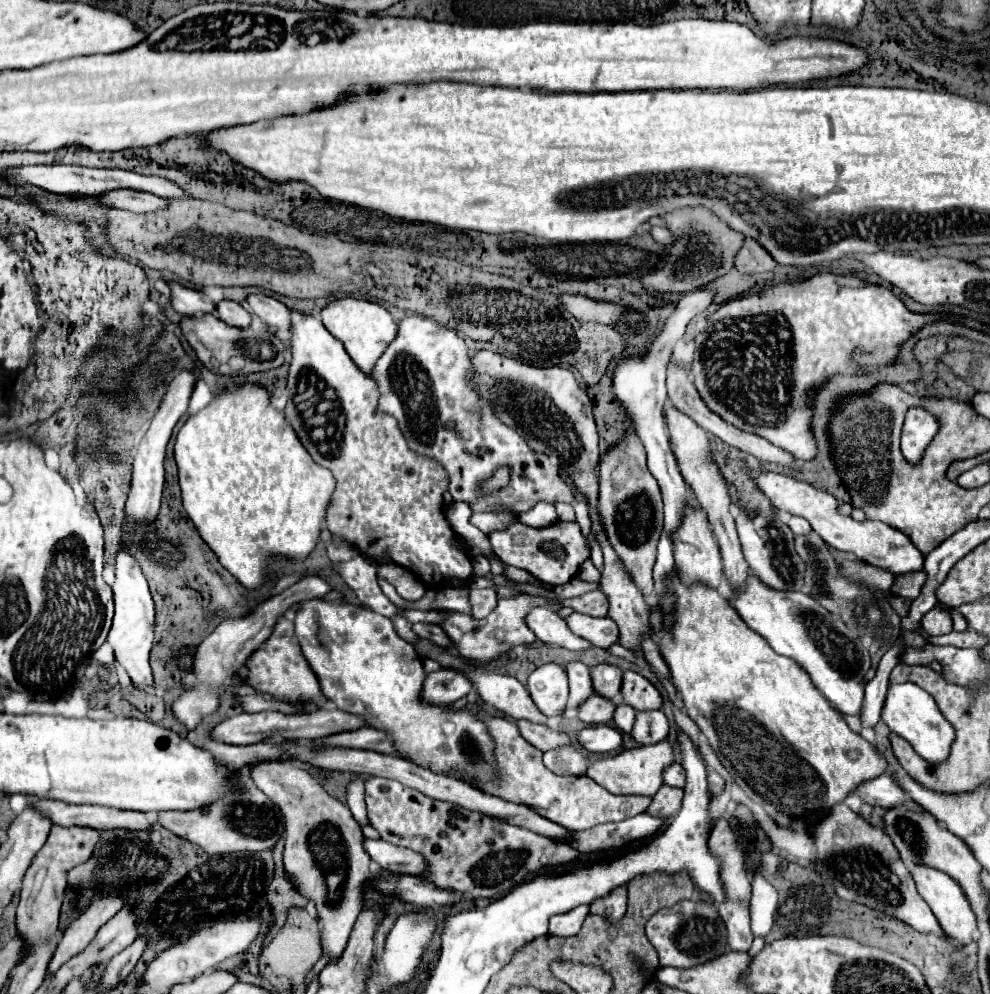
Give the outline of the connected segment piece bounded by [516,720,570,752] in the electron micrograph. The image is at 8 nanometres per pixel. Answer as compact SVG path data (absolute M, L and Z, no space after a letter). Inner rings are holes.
M518 720L516 724L518 724L522 736L542 752L570 744L570 736L566 732L560 732L558 728L550 728L544 724L532 724L526 720Z

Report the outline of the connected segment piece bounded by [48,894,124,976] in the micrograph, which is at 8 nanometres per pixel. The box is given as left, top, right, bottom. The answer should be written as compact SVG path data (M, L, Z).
M104 894L92 900L92 904L86 910L82 910L60 934L56 952L48 962L48 976L56 974L64 962L80 954L92 942L100 926L104 926L122 906L124 906L124 896L118 894Z

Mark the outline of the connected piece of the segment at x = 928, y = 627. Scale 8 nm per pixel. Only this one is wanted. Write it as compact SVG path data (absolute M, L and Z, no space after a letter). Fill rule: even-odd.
M936 606L922 616L922 626L924 626L926 634L932 634L932 636L948 634L948 632L952 632L952 616L948 610Z

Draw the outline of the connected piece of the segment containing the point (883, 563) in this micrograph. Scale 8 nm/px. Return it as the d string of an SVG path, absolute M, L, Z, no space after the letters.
M762 470L762 472L750 472L750 478L756 482L758 490L772 502L772 506L776 510L806 518L810 522L812 530L818 532L826 540L828 546L832 546L836 550L852 552L852 554L856 554L858 560L872 564L872 566L878 566L878 568L882 568L894 576L924 570L924 554L900 530L896 530L884 522L872 522L872 520L856 522L850 516L842 516L836 510L838 502L834 496L830 496L828 492L824 492L820 488L814 488L808 482L800 482L792 476Z

